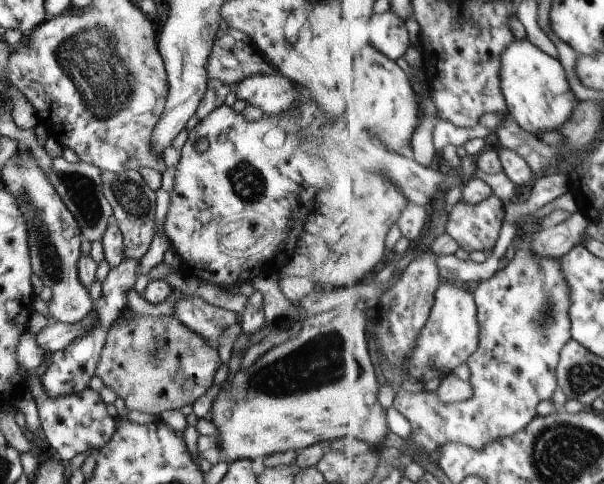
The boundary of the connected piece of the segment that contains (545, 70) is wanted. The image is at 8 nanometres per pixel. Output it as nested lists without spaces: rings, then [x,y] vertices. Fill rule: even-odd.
[[[530,39],[512,43],[502,55],[502,87],[510,106],[510,115],[516,123],[534,133],[536,137],[552,131],[560,131],[580,105],[566,77],[566,69],[558,58],[548,55]]]

